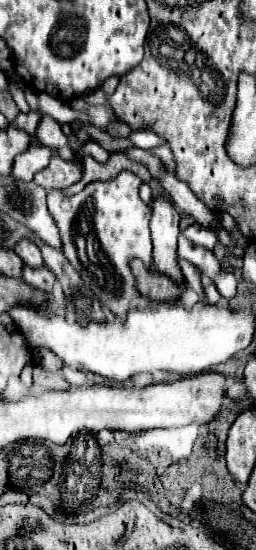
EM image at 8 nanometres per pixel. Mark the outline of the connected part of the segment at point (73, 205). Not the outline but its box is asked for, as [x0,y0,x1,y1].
[48,171,152,317]

